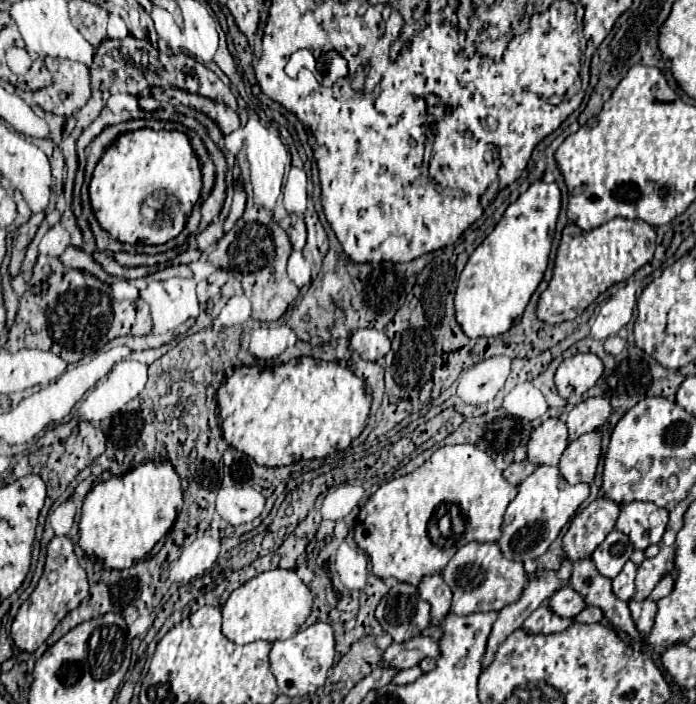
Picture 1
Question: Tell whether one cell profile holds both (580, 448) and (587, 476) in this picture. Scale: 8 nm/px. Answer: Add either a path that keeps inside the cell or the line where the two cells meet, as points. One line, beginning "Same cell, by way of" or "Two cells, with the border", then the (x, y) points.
Same cell, by way of (583, 462)

